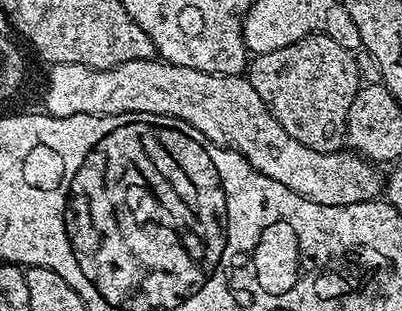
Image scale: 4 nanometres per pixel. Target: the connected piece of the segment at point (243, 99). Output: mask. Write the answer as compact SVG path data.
M134 60L133 62L127 62L126 64L118 64L109 70L92 70L89 66L79 66L78 64L62 64L61 66L53 65L49 70L52 71L48 74L48 91L44 94L43 109L47 111L47 113L53 114L55 118L78 116L79 114L157 114L158 116L180 118L186 124L190 124L198 132L202 132L202 136L206 136L213 144L215 144L215 146L226 146L238 151L240 155L242 155L242 157L259 172L259 174L262 176L270 176L270 180L276 180L278 184L284 184L286 188L298 192L298 196L302 196L306 200L314 200L314 204L322 204L323 206L349 206L350 204L362 204L363 202L377 201L377 199L385 193L386 178L379 165L369 162L366 158L359 156L354 152L327 154L326 152L314 152L314 148L306 148L306 144L298 144L298 140L294 140L294 136L290 136L286 132L286 128L282 128L282 124L278 124L278 120L275 116L264 107L262 96L258 96L258 92L254 92L254 88L248 82L247 77L237 76L235 74L207 74L206 72L198 72L194 68L171 66L170 63L163 60Z

